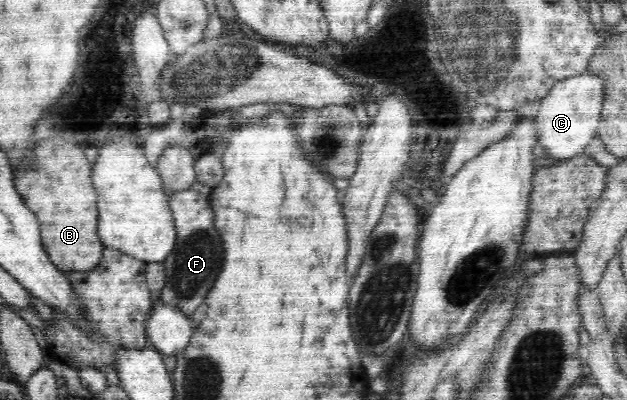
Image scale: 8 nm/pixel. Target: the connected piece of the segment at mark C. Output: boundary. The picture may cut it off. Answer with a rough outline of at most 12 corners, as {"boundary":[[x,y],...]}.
{"boundary":[[558,81],[535,117],[546,159],[572,159],[597,133],[604,81]]}

